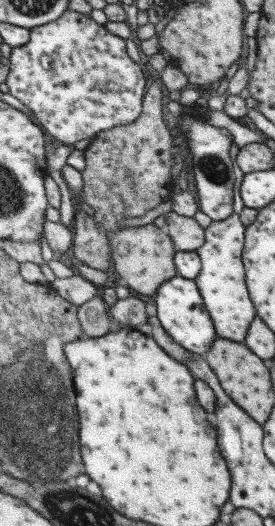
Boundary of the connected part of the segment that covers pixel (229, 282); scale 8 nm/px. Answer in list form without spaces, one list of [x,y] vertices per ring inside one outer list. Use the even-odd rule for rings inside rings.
[[[232,214],[220,221],[211,221],[210,224],[203,229],[204,241],[202,245],[195,251],[199,255],[201,263],[198,275],[193,279],[195,286],[200,292],[203,299],[204,309],[208,312],[214,327],[214,335],[216,338],[222,338],[234,342],[242,343],[248,331],[250,321],[254,319],[254,307],[250,303],[247,287],[245,285],[245,271],[241,258],[243,248],[245,225],[242,225],[239,214]]]

